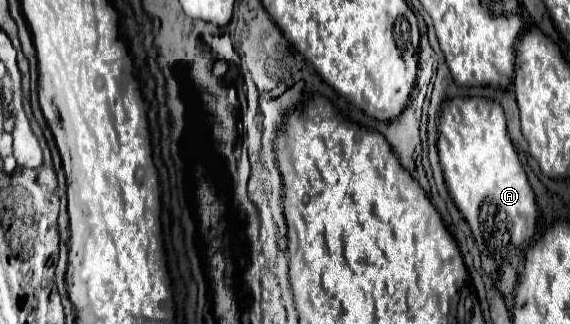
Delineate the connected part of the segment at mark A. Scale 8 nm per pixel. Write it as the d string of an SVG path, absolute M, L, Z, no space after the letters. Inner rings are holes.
M480 97L448 99L438 119L438 155L450 197L474 233L482 267L506 297L522 271L522 249L536 229L538 207L510 141L502 105Z

